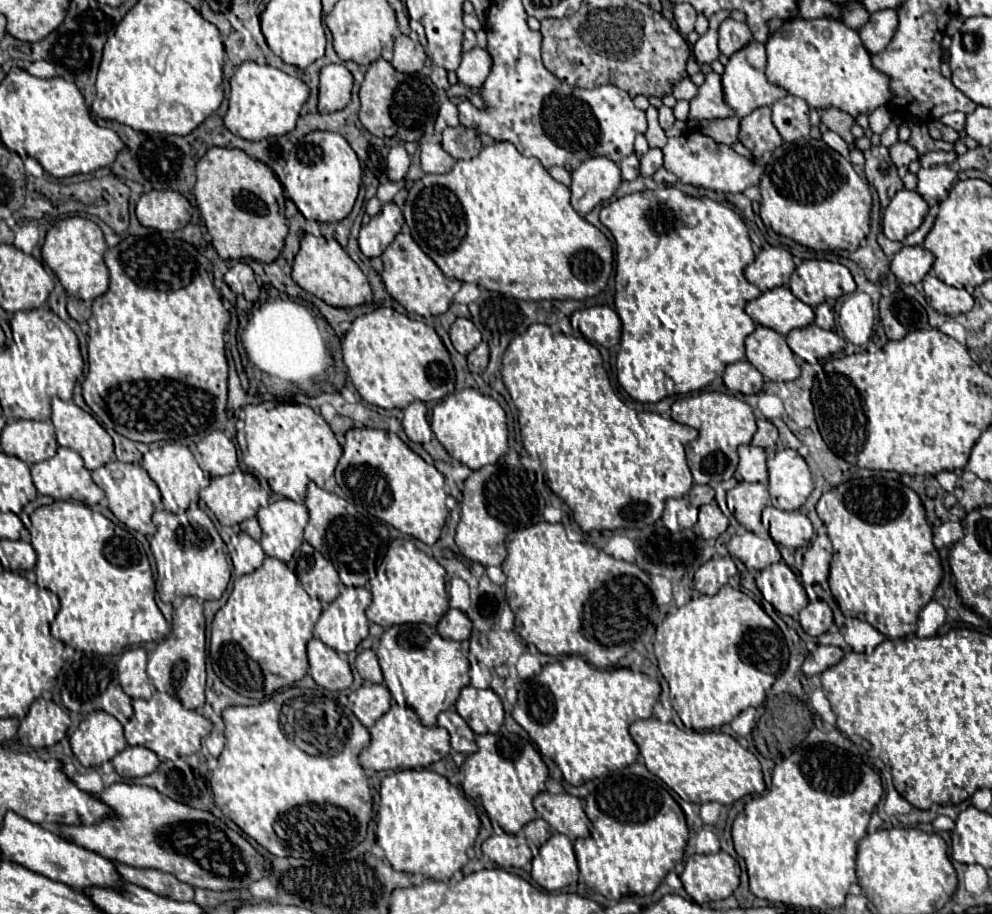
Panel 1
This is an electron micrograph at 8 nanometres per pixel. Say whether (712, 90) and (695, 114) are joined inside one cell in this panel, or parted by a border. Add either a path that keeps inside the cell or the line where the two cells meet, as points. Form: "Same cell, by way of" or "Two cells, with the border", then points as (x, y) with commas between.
Same cell, by way of (695, 113)

